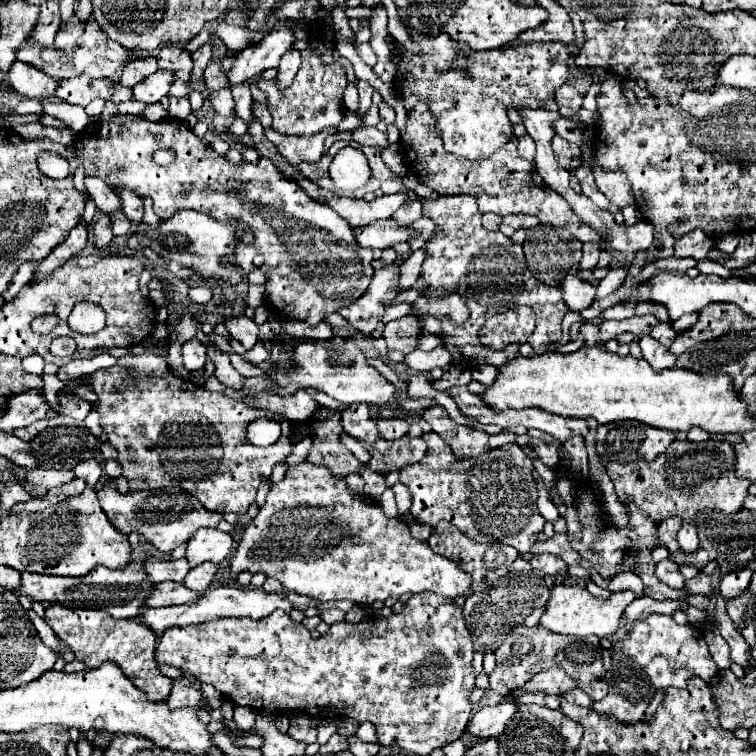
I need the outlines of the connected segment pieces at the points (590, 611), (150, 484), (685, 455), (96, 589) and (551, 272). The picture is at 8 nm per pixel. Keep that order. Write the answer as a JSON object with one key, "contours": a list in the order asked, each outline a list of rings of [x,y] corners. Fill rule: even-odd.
{"contours":[[[[555,586],[553,594],[547,602],[547,610],[541,616],[541,626],[557,632],[557,634],[571,634],[571,636],[611,636],[617,632],[619,628],[619,620],[623,616],[623,610],[637,598],[635,592],[631,590],[623,590],[623,592],[615,592],[609,598],[597,598],[593,596],[589,590],[581,588],[581,586]]],[[[147,350],[143,356],[123,356],[123,358],[117,360],[115,366],[111,366],[111,368],[107,368],[107,370],[97,370],[97,372],[91,376],[91,380],[93,380],[91,388],[93,388],[95,394],[99,396],[99,404],[93,406],[93,408],[95,408],[95,410],[99,412],[99,416],[101,416],[103,428],[105,428],[107,434],[109,434],[109,442],[119,450],[117,460],[119,460],[121,466],[123,466],[123,476],[129,480],[131,490],[139,490],[139,488],[145,490],[145,488],[161,488],[161,486],[179,484],[183,490],[187,490],[187,492],[191,492],[195,498],[199,498],[199,502],[201,502],[207,510],[213,510],[213,512],[237,512],[237,514],[245,514],[247,508],[251,506],[251,502],[255,500],[255,494],[257,494],[259,484],[271,476],[271,472],[273,472],[273,468],[275,468],[277,462],[285,462],[285,458],[287,458],[287,436],[289,436],[293,424],[281,422],[283,432],[281,432],[279,442],[273,444],[273,448],[257,448],[257,446],[249,444],[249,440],[247,440],[247,426],[255,420],[255,412],[259,412],[259,410],[253,410],[253,408],[245,406],[243,402],[235,402],[235,400],[223,396],[221,392],[209,392],[209,390],[205,390],[205,388],[175,390],[175,392],[173,392],[173,390],[167,390],[167,388],[157,388],[157,384],[151,384],[151,372],[157,374],[159,366],[165,366],[165,364],[167,364],[167,362],[165,362],[163,356],[155,356],[151,350]],[[163,442],[181,442],[181,446],[169,446],[169,448],[167,448],[167,446],[163,446]]],[[[675,440],[665,454],[659,454],[651,462],[609,462],[607,472],[615,484],[615,492],[621,504],[635,502],[643,512],[647,512],[655,522],[663,522],[669,516],[685,518],[679,530],[679,546],[685,552],[697,550],[697,530],[691,524],[693,516],[705,508],[717,508],[725,514],[735,514],[743,506],[745,496],[749,494],[751,482],[735,478],[735,452],[729,442],[707,440],[707,442],[689,442]]],[[[143,560],[129,562],[125,568],[109,570],[105,566],[97,566],[91,574],[81,578],[63,578],[63,576],[41,576],[41,574],[23,574],[23,590],[15,590],[17,596],[27,596],[31,602],[51,604],[59,602],[75,608],[95,608],[105,610],[113,618],[135,618],[141,612],[145,598],[151,594],[153,584],[147,582],[147,574],[143,574]]],[[[537,224],[535,228],[527,230],[527,238],[523,242],[527,266],[533,272],[533,276],[547,284],[547,286],[557,286],[563,282],[567,274],[577,274],[579,272],[579,262],[581,262],[581,242],[567,234],[567,230],[551,226],[551,224]]]]}

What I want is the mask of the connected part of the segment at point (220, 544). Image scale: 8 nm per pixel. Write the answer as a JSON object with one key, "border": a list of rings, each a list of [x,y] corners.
{"border":[[[203,528],[193,538],[189,538],[185,558],[191,568],[203,562],[219,564],[229,556],[231,548],[233,548],[231,534],[225,534],[217,528]]]}

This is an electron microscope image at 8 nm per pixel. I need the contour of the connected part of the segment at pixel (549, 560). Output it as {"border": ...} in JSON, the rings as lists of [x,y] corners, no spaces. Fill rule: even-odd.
{"border":[[[521,554],[529,564],[531,564],[531,568],[535,568],[535,570],[541,570],[543,574],[551,574],[551,576],[557,576],[557,574],[563,574],[565,578],[569,576],[567,574],[567,564],[561,560],[561,558],[557,558],[557,556],[553,556],[553,554],[541,554],[541,556],[533,556],[533,554]]]}

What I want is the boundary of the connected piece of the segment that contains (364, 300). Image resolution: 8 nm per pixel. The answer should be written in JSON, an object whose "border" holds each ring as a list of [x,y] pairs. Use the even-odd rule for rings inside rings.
{"border":[[[395,264],[375,270],[365,294],[351,306],[339,308],[337,314],[361,334],[371,334],[381,324],[385,308],[391,306],[393,298],[397,296],[395,286],[399,284],[399,270],[401,268]]]}

